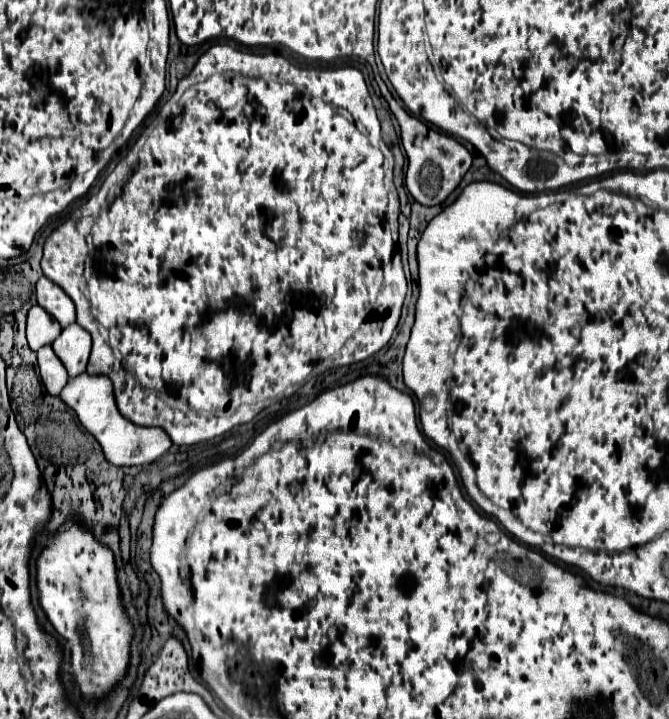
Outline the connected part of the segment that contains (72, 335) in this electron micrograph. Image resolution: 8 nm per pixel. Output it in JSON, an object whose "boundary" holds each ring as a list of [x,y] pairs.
{"boundary":[[[78,323],[68,325],[60,337],[52,343],[54,353],[64,363],[70,377],[78,377],[86,371],[86,363],[90,357],[90,333],[82,329]]]}

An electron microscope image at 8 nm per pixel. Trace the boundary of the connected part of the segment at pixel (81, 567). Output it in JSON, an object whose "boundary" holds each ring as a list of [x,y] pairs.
{"boundary":[[[70,521],[40,553],[36,565],[40,605],[54,629],[70,641],[74,679],[84,697],[100,699],[126,675],[134,633],[122,607],[114,555],[84,525]]]}

